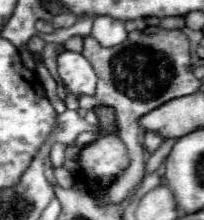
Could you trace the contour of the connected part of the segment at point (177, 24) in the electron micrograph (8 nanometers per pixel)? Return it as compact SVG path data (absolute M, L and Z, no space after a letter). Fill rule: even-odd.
M146 17L146 25L156 25L162 29L182 29L184 19L182 17Z

